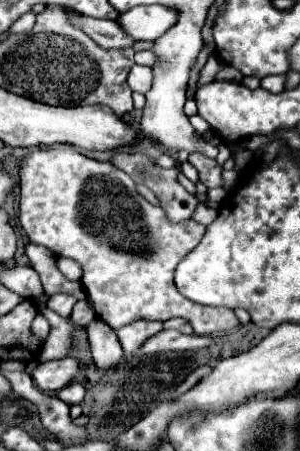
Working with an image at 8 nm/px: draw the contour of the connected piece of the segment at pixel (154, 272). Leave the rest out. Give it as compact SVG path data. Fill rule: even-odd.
M70 147L60 149L38 149L28 153L20 165L20 223L28 233L32 243L48 247L58 257L70 257L82 265L82 285L88 299L92 301L96 315L108 323L112 329L130 325L138 319L146 321L166 321L172 317L186 319L196 335L212 335L220 331L232 331L240 325L232 309L226 307L204 307L192 303L178 293L174 285L176 265L194 249L204 237L204 225L186 219L182 223L172 223L166 219L162 207L150 205L138 191L134 181L112 163L100 163L90 157L80 155ZM96 233L118 233L118 239L130 239L130 253L122 247L114 247Z

